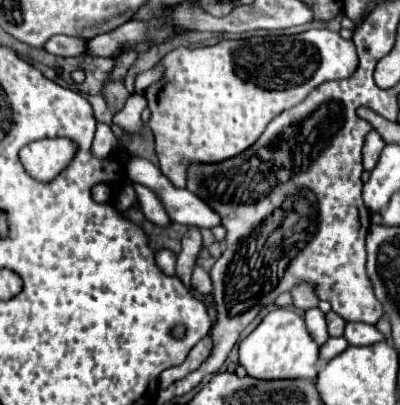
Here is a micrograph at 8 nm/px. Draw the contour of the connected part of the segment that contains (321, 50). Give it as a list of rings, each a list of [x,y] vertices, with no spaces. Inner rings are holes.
[[[307,30],[295,36],[265,36],[247,40],[221,40],[213,46],[185,48],[179,46],[165,54],[157,66],[163,68],[163,78],[145,90],[151,108],[155,150],[159,167],[174,186],[185,188],[189,162],[221,162],[237,156],[255,144],[265,126],[283,110],[297,106],[311,90],[327,80],[347,78],[359,64],[355,44],[343,40],[331,30]]]

